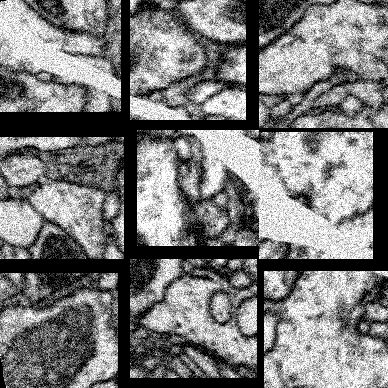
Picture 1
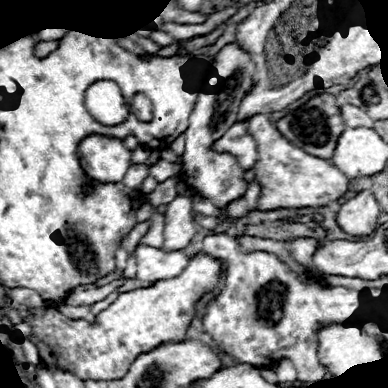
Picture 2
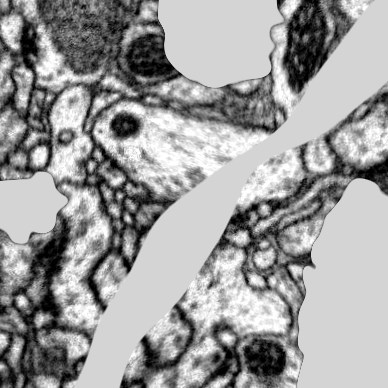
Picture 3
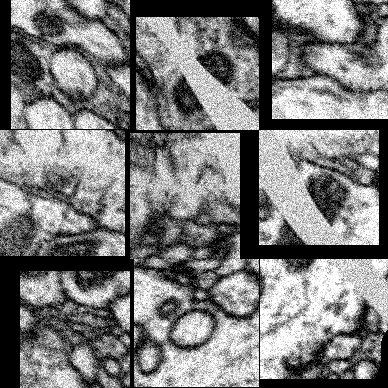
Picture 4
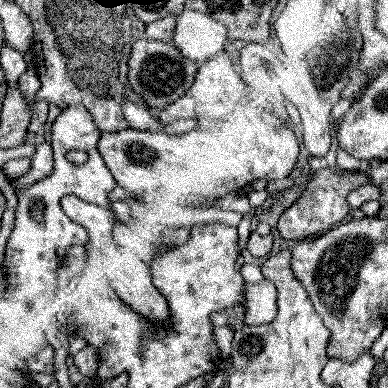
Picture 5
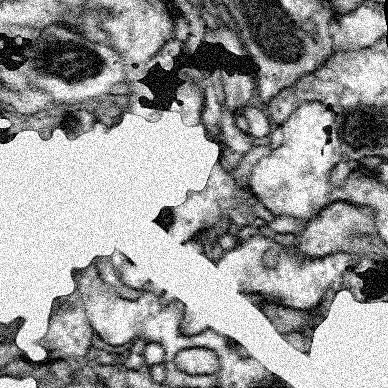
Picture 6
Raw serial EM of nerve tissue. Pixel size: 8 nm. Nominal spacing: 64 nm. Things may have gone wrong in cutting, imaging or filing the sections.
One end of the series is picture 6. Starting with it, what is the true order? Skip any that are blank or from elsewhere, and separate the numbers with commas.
6, 3, 5, 1, 2, 4

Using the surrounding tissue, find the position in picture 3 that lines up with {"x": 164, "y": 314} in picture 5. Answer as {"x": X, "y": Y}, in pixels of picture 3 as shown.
{"x": 175, "y": 330}

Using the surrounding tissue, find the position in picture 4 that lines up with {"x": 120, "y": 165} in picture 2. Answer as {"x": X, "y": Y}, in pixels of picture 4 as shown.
{"x": 239, "y": 280}

